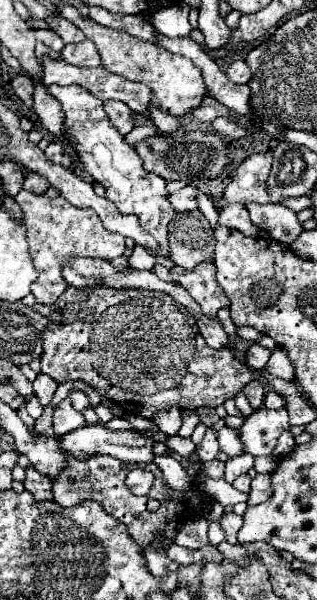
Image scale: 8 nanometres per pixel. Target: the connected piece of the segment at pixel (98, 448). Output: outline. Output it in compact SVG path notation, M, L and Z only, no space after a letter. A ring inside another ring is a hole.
M83 426L69 436L59 436L61 450L85 460L93 454L107 454L123 462L153 462L153 440L129 430L109 430L107 426Z

